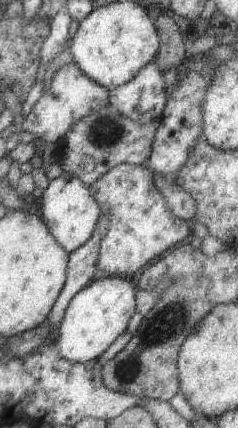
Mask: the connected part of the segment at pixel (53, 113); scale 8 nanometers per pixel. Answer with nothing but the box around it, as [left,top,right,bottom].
[18,61,108,144]

